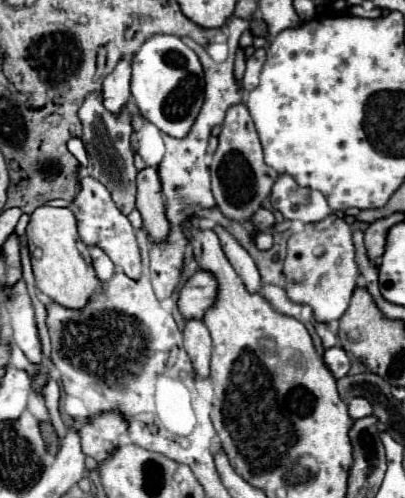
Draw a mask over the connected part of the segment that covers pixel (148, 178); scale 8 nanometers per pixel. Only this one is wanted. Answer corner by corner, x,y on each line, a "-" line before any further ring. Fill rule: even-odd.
144,168
138,172
136,182
136,208
142,214
142,230
152,238
152,242
164,242
170,232
170,222
166,218
158,172
154,168

